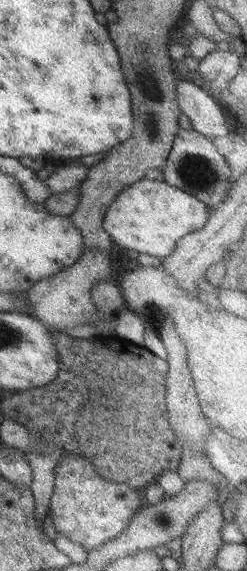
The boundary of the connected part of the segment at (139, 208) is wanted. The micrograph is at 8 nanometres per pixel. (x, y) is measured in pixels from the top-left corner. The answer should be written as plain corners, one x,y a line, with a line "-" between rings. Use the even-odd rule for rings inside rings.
143,177
122,189
104,214
102,228
112,243
133,253
167,257
183,235
201,229
209,217
209,208
190,193
167,185
163,180

